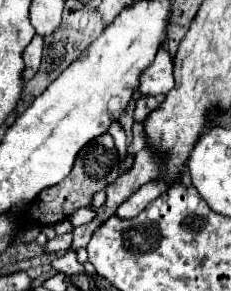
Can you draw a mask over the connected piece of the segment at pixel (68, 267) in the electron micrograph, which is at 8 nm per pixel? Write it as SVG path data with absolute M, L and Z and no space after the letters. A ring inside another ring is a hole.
M71 248L67 250L65 255L58 258L58 260L53 259L51 261L51 266L55 270L64 273L65 275L71 275L75 273L88 274L84 266L78 262L77 253Z

